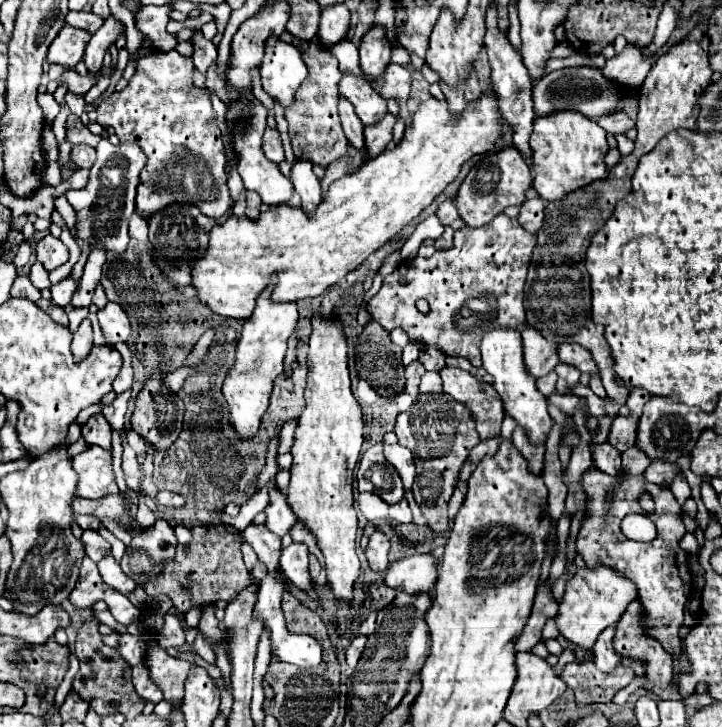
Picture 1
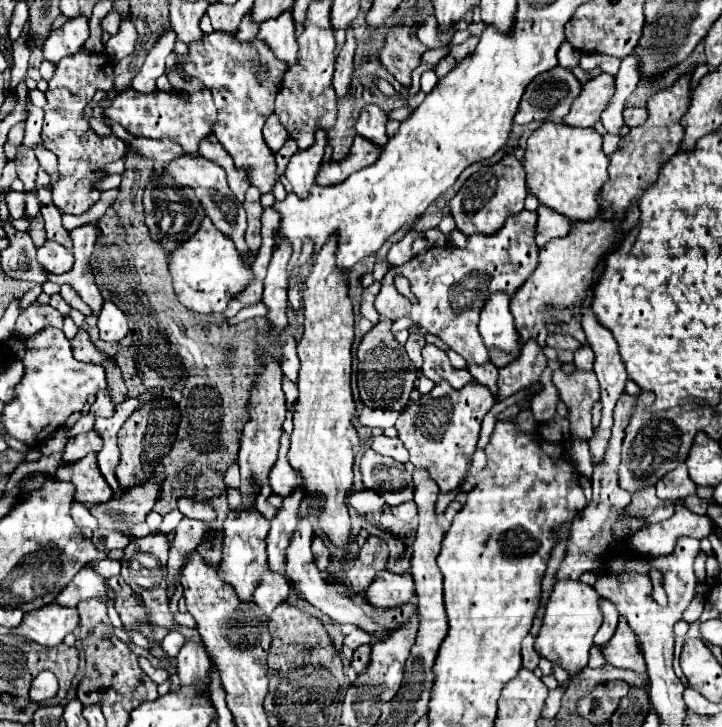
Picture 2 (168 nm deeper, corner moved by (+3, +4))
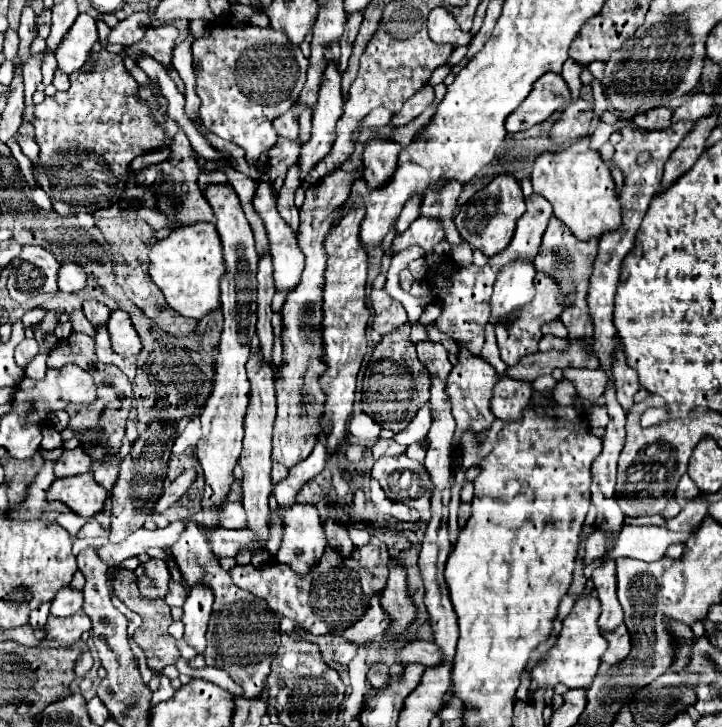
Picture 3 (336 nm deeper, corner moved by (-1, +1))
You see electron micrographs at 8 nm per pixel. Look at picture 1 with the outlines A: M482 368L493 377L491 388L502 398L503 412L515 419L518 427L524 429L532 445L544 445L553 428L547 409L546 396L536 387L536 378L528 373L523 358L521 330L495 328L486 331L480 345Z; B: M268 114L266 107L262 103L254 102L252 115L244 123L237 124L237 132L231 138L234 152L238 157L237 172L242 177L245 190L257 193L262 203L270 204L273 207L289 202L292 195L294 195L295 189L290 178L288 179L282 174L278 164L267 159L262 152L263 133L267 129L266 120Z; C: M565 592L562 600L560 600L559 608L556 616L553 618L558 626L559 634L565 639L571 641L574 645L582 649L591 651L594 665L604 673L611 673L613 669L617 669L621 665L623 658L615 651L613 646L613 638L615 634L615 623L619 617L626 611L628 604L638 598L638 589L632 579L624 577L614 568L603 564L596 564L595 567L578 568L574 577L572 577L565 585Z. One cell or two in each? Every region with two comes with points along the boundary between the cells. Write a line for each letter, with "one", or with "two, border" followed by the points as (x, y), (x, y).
A: one
B: one
C: two, border (614, 626), (608, 626), (596, 638), (591, 650)

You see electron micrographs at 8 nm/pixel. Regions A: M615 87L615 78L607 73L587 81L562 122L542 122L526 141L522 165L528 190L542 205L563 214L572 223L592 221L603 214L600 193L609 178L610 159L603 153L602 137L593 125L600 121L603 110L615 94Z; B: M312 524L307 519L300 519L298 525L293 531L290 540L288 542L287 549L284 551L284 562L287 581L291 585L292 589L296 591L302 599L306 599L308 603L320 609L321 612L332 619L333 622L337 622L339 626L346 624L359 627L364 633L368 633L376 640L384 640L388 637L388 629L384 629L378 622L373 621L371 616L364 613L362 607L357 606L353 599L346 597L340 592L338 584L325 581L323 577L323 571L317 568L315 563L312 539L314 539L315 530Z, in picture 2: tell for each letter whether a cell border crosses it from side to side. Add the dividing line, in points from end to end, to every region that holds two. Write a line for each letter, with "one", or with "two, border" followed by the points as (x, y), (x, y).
A: two, border (561, 123), (572, 127), (592, 127)
B: one

